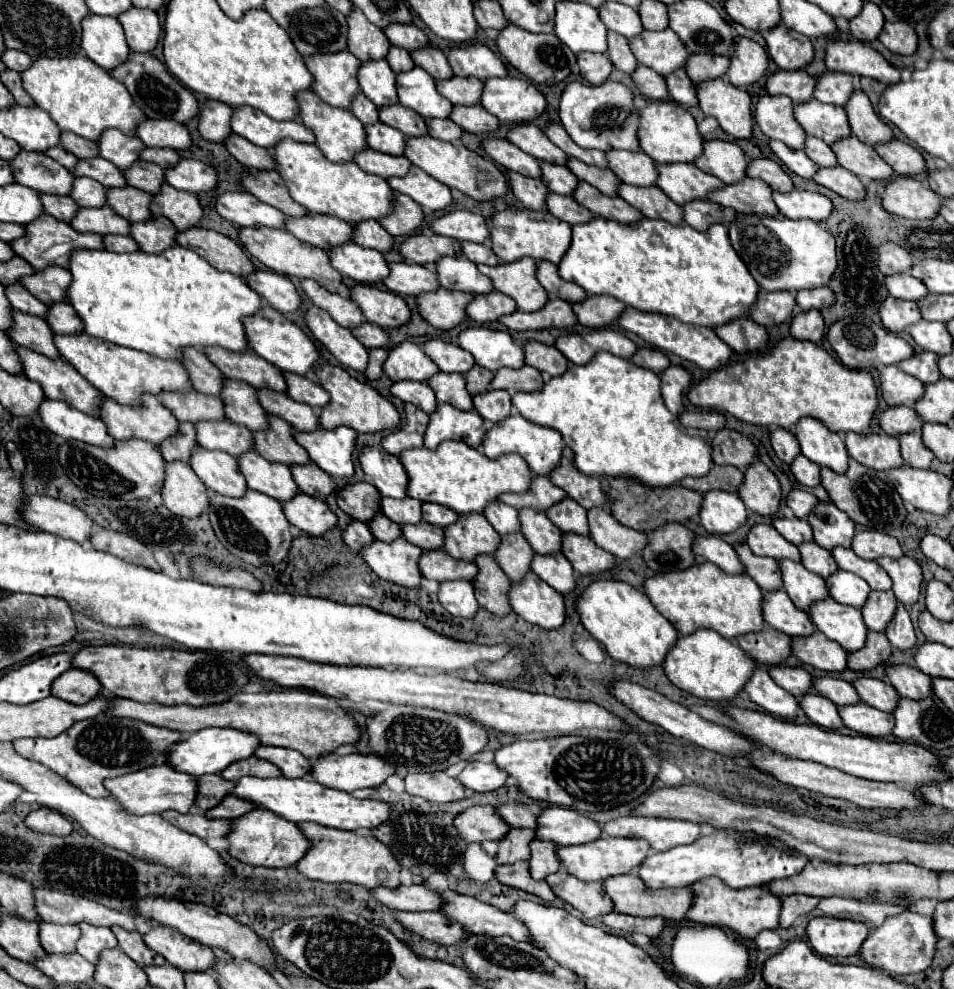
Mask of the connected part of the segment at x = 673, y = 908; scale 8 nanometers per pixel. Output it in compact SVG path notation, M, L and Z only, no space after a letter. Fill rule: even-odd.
M621 874L621 876L611 876L609 880L603 880L603 888L605 894L613 900L615 904L615 912L621 914L631 914L631 916L641 916L641 918L649 918L649 916L661 916L665 920L673 920L673 922L681 922L691 906L693 894L691 888L663 888L663 890L649 890L645 888L645 884L641 882L641 878L637 874Z

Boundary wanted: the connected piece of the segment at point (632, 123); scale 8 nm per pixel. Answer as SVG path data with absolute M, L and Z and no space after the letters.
M569 82L561 96L559 118L567 134L581 148L597 148L603 152L609 152L615 148L641 152L639 140L637 140L639 110L635 106L633 92L625 84L605 82L601 86L591 86L583 82Z

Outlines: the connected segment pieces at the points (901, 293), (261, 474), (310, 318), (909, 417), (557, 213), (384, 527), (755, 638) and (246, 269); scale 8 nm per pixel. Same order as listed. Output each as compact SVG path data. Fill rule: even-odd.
M897 274L897 276L887 276L887 290L893 298L899 300L921 300L929 294L925 284L917 280L911 274Z
M255 450L247 452L237 462L239 462L241 474L245 476L247 486L251 490L267 494L279 502L289 502L293 496L297 496L301 492L291 476L289 466L285 466L285 464L267 462Z
M313 306L305 314L313 336L347 368L365 372L369 364L369 350L351 334L349 328L339 326L325 310Z
M895 406L895 408L889 408L881 414L881 428L889 436L919 432L921 426L923 426L923 422L919 420L917 412L913 412L913 408L909 408L909 406L903 406L903 408Z
M549 192L547 206L549 206L549 212L555 218L559 218L559 220L571 224L571 226L575 226L575 224L587 224L591 218L595 218L587 208L583 208L581 204L577 204L577 200L573 200L571 196L559 196L559 194Z
M381 514L381 516L375 516L375 518L371 520L369 528L371 528L371 532L373 532L373 536L375 536L377 540L387 542L387 544L391 544L391 540L401 538L401 526L395 524L393 520L389 520L389 518L383 516L383 514Z
M763 628L755 634L745 634L737 638L737 644L757 662L767 666L785 664L791 656L791 636L781 634L773 628Z
M191 228L187 232L179 232L177 244L201 254L213 268L223 270L223 272L249 276L257 270L235 240L213 230Z

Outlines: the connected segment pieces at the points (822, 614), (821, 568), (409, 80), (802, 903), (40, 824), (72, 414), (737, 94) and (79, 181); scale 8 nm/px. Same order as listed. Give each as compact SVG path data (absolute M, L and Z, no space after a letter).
M827 598L811 606L809 618L819 632L823 632L829 640L839 642L847 652L857 652L865 646L869 628L863 622L861 610Z
M809 542L809 544L801 544L799 546L799 552L801 552L801 564L809 570L809 572L815 572L815 574L821 574L823 578L829 578L831 572L837 572L839 566L835 564L833 556L829 550L821 548L819 544L815 542Z
M419 66L397 74L397 94L399 104L419 112L423 118L449 118L453 112L453 104L437 92L435 80Z
M793 894L793 896L785 896L781 900L781 916L779 916L779 926L781 928L789 928L797 916L811 912L817 906L819 898L813 896L805 896L805 894Z
M39 808L39 810L33 810L31 814L27 814L25 826L33 828L33 832L53 834L53 836L67 836L73 830L69 818L61 816L59 812L49 810L49 808Z
M47 398L39 408L39 416L51 432L67 440L81 440L97 448L111 448L115 442L113 436L109 436L105 422L101 418L89 416L69 406L67 402Z
M709 80L697 84L699 108L705 116L717 118L719 126L733 138L751 138L753 134L753 104L751 96L729 84L727 80Z
M83 176L75 178L71 198L83 208L107 206L107 190L103 188L103 184L97 184L95 180L85 180Z

